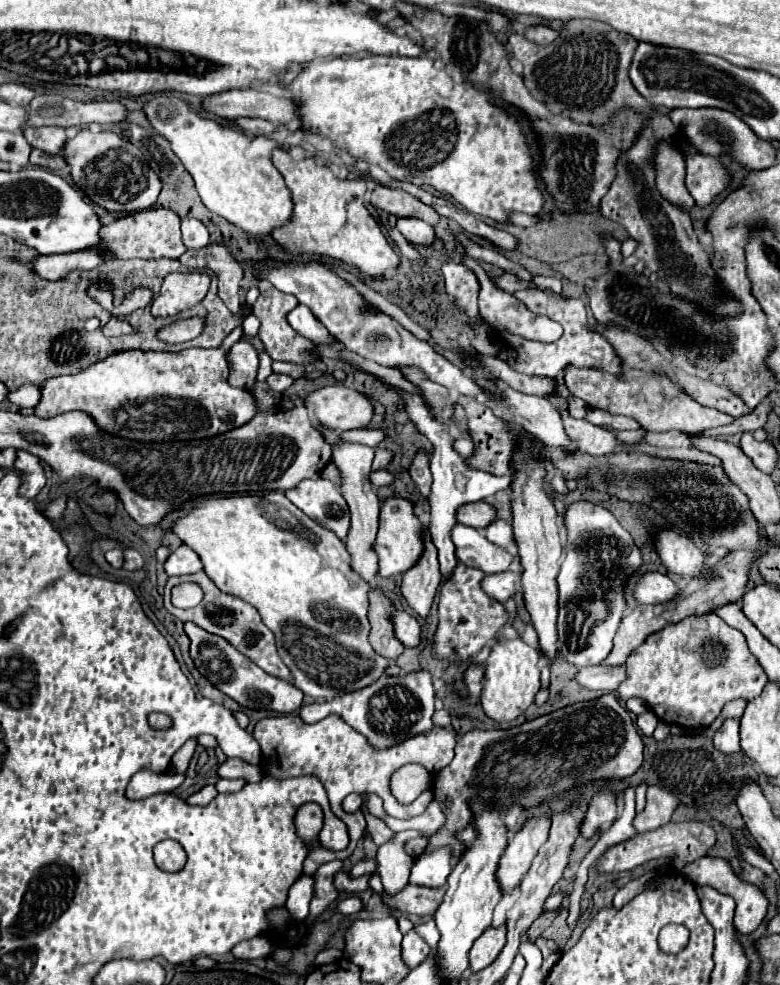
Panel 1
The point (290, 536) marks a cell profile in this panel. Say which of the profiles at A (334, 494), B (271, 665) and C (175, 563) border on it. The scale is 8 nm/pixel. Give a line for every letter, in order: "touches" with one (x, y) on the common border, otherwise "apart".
A: touches (312, 518)
B: touches (259, 617)
C: touches (195, 553)

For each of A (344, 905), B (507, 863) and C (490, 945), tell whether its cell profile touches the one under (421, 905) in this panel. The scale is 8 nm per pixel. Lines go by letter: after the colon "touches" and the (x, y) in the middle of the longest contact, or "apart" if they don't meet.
A: apart
B: apart
C: apart

